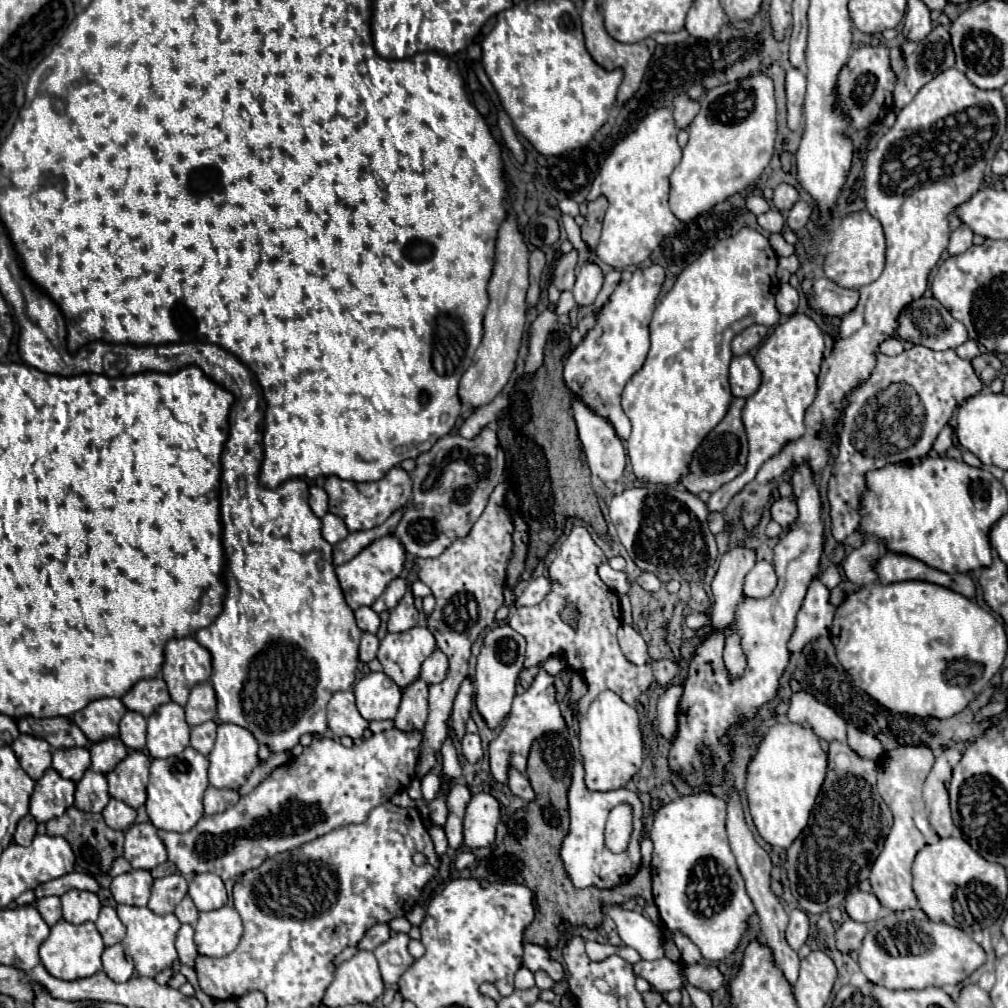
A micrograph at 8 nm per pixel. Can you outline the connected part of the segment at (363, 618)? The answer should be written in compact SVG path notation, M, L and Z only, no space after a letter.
M361 606L355 610L355 618L357 618L357 626L365 632L377 632L379 628L379 614L373 612L369 606Z

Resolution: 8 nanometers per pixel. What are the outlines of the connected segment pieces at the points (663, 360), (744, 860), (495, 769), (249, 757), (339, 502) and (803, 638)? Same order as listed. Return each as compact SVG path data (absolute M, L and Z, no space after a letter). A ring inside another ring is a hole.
M745 228L745 230L739 230L733 238L725 238L725 242L717 242L715 248L709 248L705 250L695 262L691 262L675 280L671 292L667 292L667 296L657 304L655 308L655 314L653 314L653 322L651 322L651 350L647 354L647 360L641 368L641 372L637 372L625 386L623 390L623 400L621 400L621 406L623 406L623 412L629 416L631 424L633 424L633 430L631 430L631 436L627 440L627 456L631 460L631 466L633 466L633 474L641 480L641 482L653 482L653 484L677 484L681 482L681 478L689 472L689 462L695 454L695 450L701 446L703 438L723 420L723 416L727 414L729 410L729 404L731 404L731 388L729 388L729 362L733 358L731 354L731 340L735 334L739 334L741 330L745 330L747 326L753 326L753 324L763 324L763 326L775 326L781 318L779 310L775 305L775 287L779 286L780 282L777 277L777 254L773 252L773 248L769 246L769 240L763 238L757 230L751 230L751 228Z
M731 792L729 800L727 800L727 836L729 836L729 844L731 844L731 852L737 858L737 866L745 878L747 884L747 892L755 904L755 910L759 914L759 926L761 926L761 934L765 938L765 944L771 948L773 952L773 962L777 964L777 968L783 972L783 978L793 986L797 982L797 972L799 972L799 958L797 952L793 952L789 948L789 944L785 942L785 928L787 928L787 912L783 910L781 898L777 898L771 888L769 888L769 872L771 872L771 858L769 854L755 842L751 830L747 828L745 822L745 814L743 814L743 804L737 792Z
M541 668L541 672L537 674L537 678L533 680L533 684L523 692L517 694L513 700L513 708L509 712L509 716L505 718L505 724L501 728L501 734L491 740L489 744L489 762L491 762L491 774L497 782L507 784L507 772L509 768L519 770L521 774L525 774L525 766L527 766L527 756L531 750L531 744L541 738L543 734L559 734L563 736L569 744L569 732L565 726L565 720L559 712L559 704L555 702L555 686L553 686L553 678Z
M219 724L215 748L209 754L209 784L239 790L257 766L257 740L237 724Z
M401 466L391 468L387 472L387 476L377 480L377 482L363 482L363 484L341 480L337 476L329 476L325 480L325 492L329 494L329 512L337 514L351 532L371 530L379 524L383 524L393 512L401 510L409 502L409 498L411 498L411 478Z
M815 576L811 580L807 596L797 612L797 628L787 644L789 652L801 650L807 642L829 632L829 626L833 622L833 614L835 614L835 608L829 604L829 590Z

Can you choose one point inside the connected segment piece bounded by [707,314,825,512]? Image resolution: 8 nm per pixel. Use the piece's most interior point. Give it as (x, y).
(789, 360)

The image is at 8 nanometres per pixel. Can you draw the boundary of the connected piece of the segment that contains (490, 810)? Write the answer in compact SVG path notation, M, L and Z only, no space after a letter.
M473 794L465 812L465 846L475 850L493 844L499 818L499 802L491 794Z

